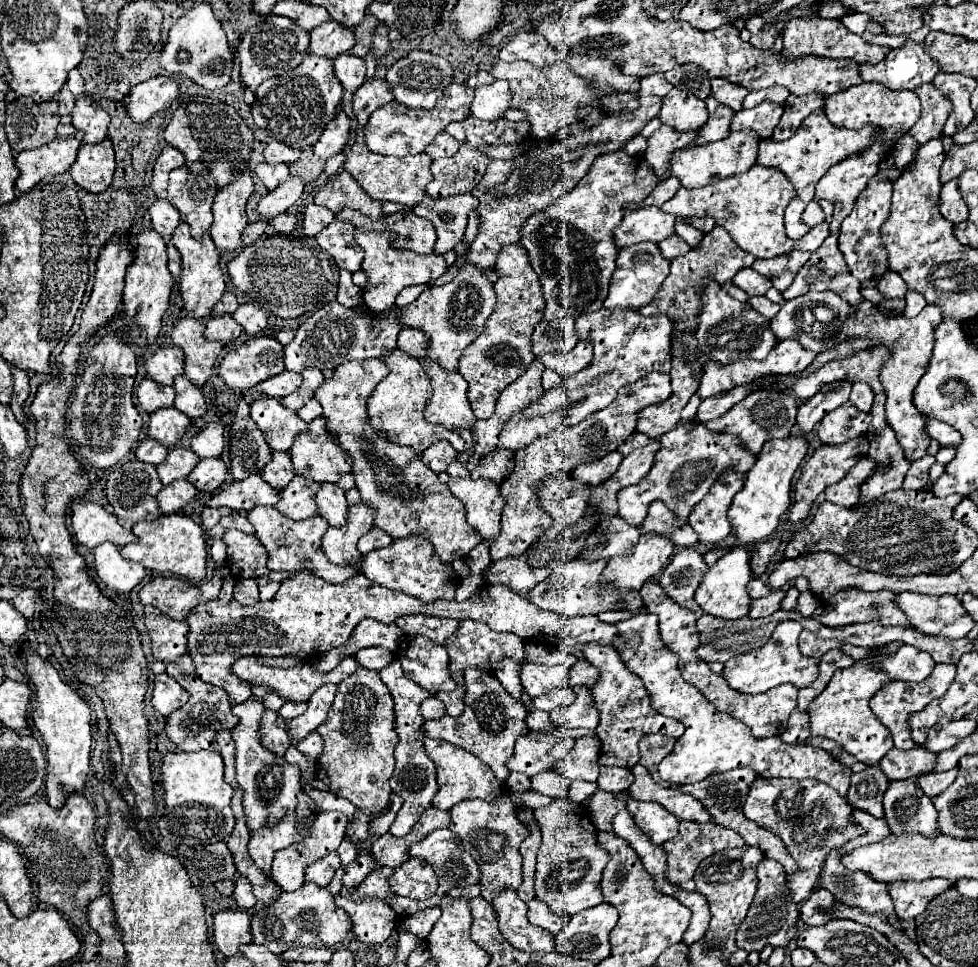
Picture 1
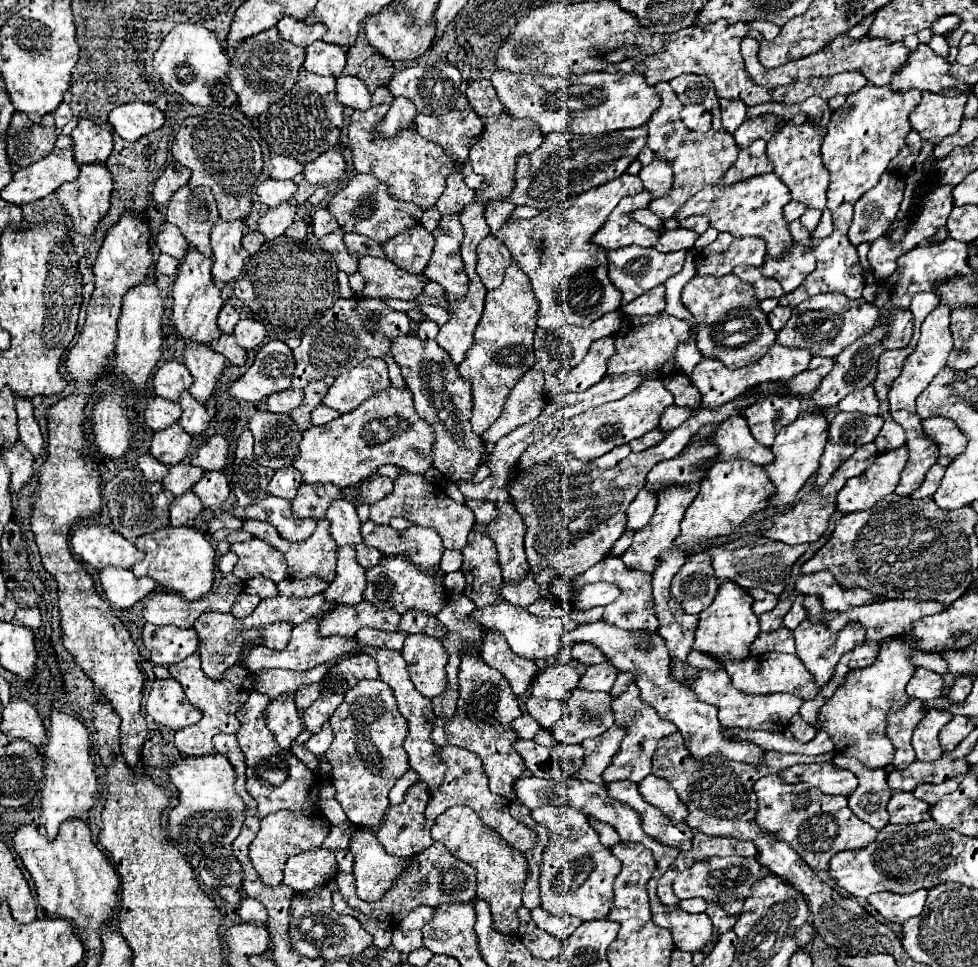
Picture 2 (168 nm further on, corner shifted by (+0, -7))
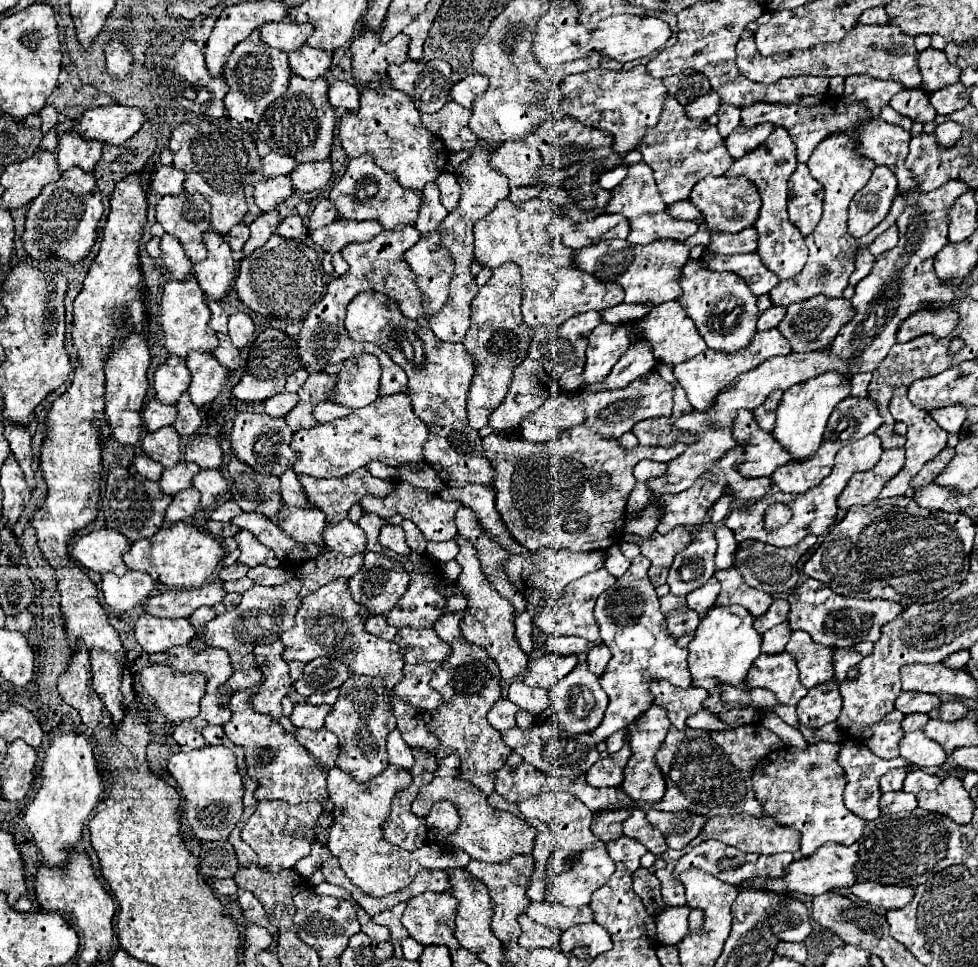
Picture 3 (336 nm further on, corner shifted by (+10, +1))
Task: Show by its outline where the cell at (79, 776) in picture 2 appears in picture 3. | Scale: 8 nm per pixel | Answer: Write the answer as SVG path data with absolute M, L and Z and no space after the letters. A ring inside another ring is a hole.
M78 732L54 734L42 760L40 780L40 790L30 802L24 822L32 834L32 840L40 848L46 864L62 866L68 850L78 846L84 822L94 810L102 792L102 780L98 776L96 760L84 736L80 736Z

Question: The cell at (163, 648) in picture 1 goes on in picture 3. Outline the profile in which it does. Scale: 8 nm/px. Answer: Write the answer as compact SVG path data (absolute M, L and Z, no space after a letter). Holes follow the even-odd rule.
M142 614L136 620L134 636L136 642L148 652L166 652L172 646L186 646L188 640L194 636L194 626L186 618L154 618L150 614Z

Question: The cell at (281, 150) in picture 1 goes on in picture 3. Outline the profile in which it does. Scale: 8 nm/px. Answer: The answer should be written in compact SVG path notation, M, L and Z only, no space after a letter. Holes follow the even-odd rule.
M270 152L270 154L266 154L262 158L262 174L264 174L264 178L290 174L296 166L298 166L298 162L292 160L292 156L282 156L282 154L276 154L276 152Z

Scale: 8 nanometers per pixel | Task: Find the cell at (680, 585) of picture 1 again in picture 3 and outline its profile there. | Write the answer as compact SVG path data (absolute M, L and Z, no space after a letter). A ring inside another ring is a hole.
M701 531L684 552L676 554L668 572L670 592L674 596L688 596L696 588L704 586L716 570L714 554L716 554L714 532Z

